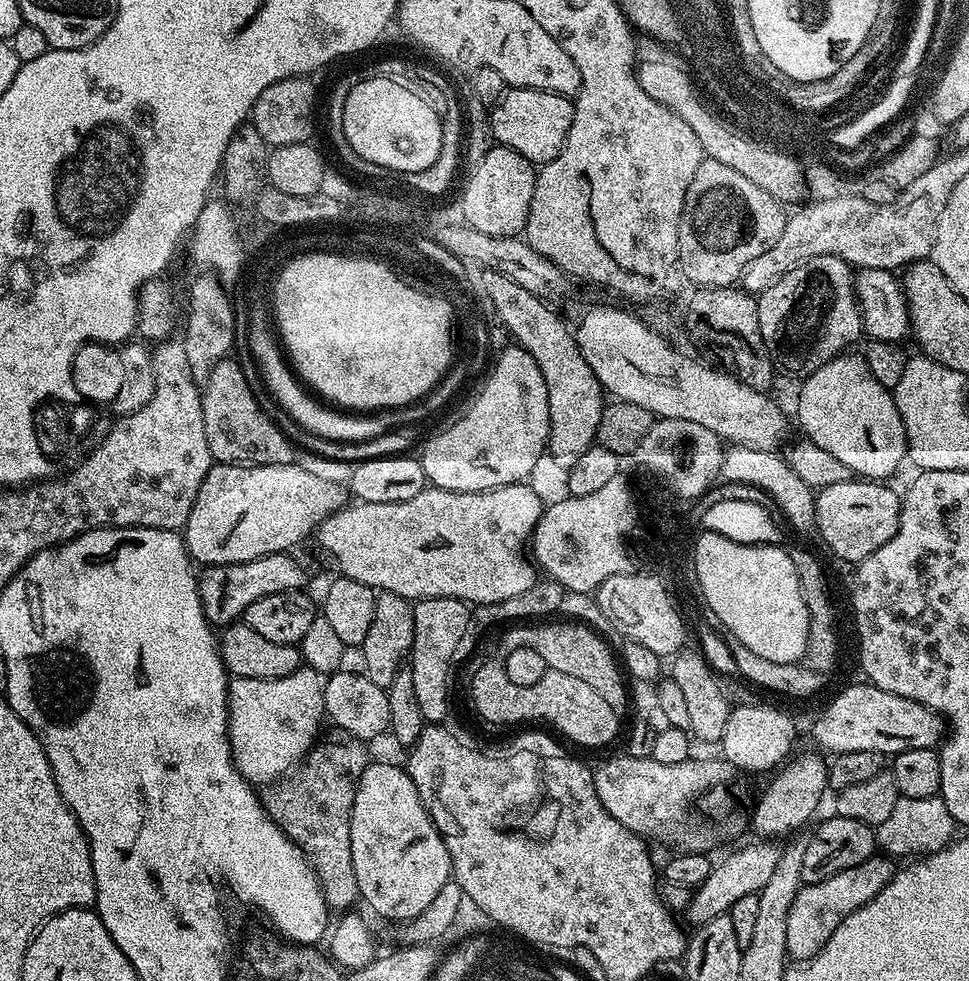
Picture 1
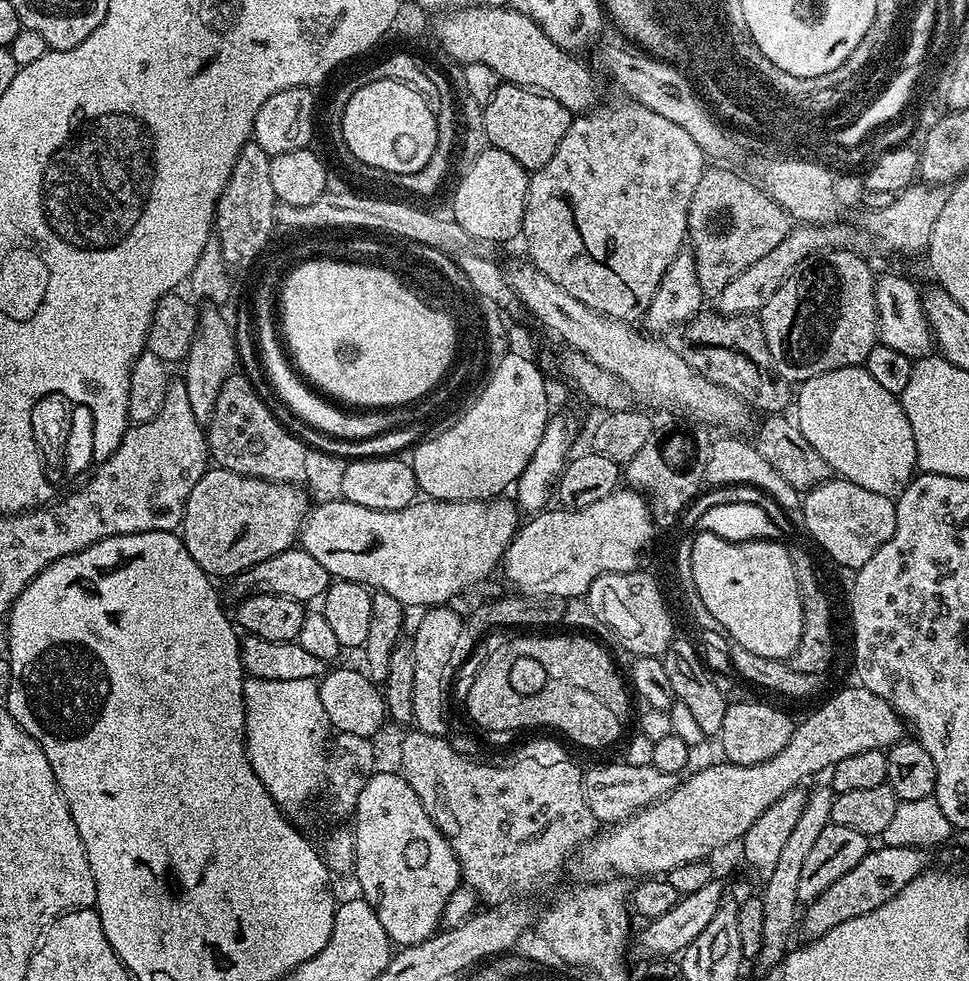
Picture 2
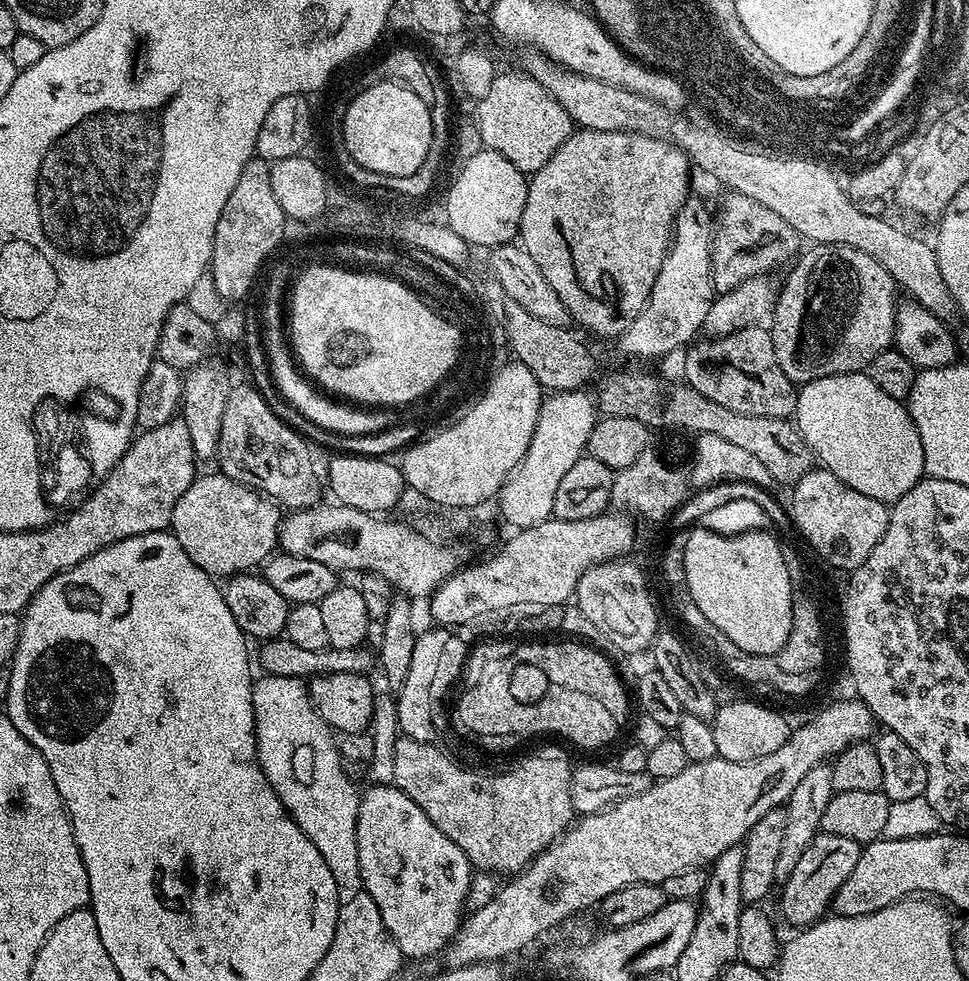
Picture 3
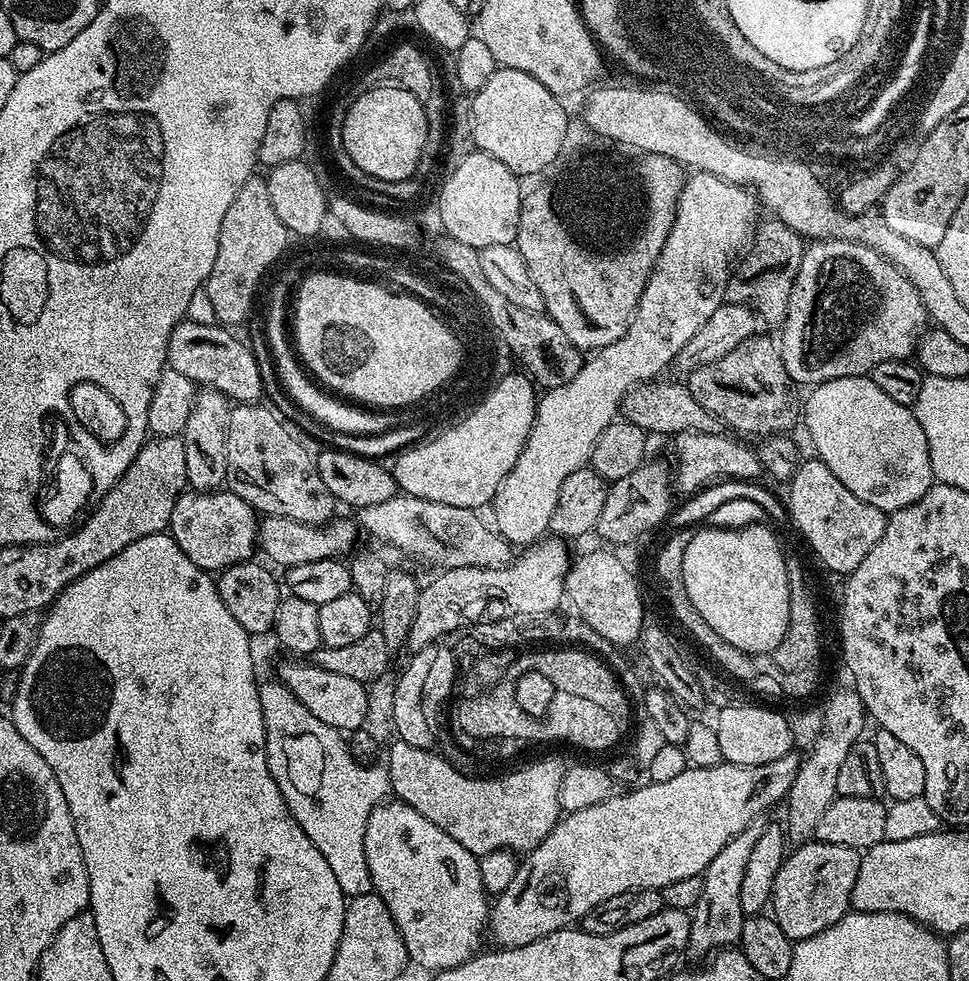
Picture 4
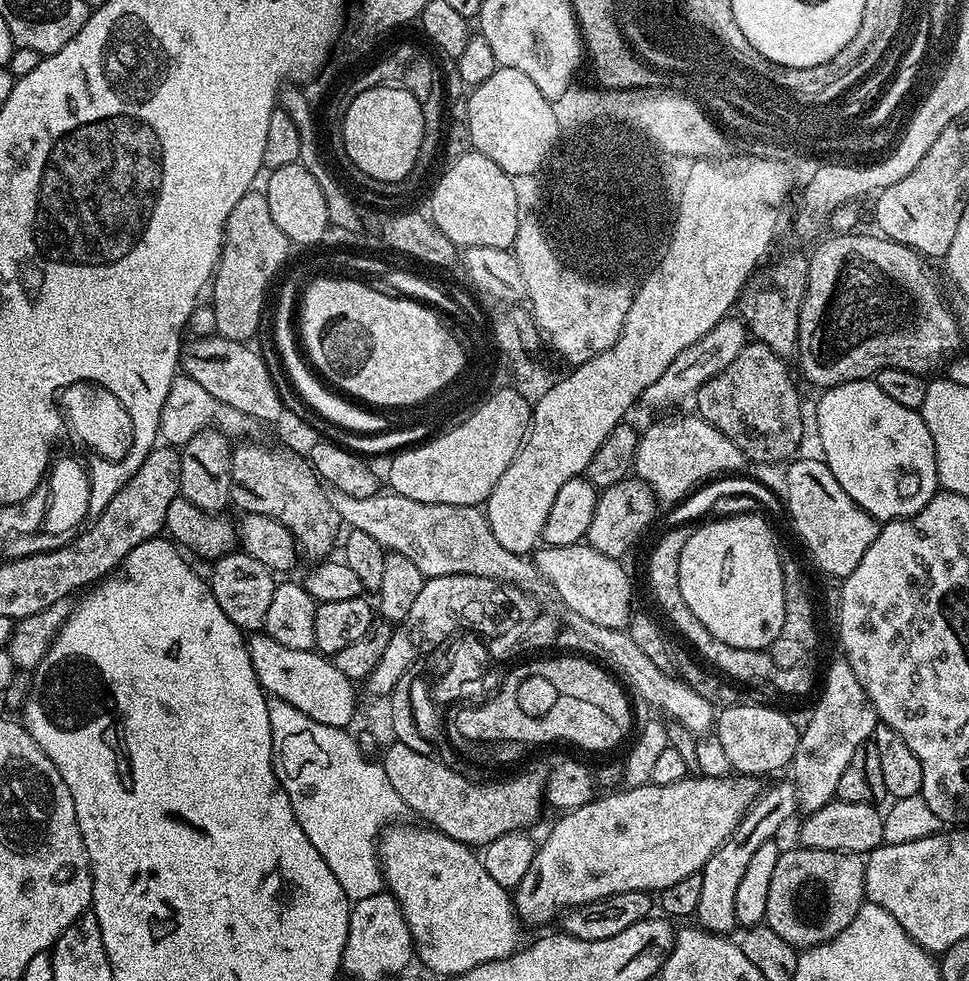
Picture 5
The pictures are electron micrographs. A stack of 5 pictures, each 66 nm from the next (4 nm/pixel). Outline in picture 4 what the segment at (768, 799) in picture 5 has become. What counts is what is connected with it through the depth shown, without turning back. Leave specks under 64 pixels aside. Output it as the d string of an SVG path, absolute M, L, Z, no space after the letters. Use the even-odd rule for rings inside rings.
M753 822L746 826L746 830L730 838L730 842L726 842L726 846L722 846L722 850L714 854L714 862L710 862L708 869L702 873L702 898L698 898L690 913L692 925L687 947L689 953L707 957L709 954L739 945L746 913L742 910L738 894L742 890L742 874L746 874L746 862L750 859L754 842L758 842L761 831L759 823Z

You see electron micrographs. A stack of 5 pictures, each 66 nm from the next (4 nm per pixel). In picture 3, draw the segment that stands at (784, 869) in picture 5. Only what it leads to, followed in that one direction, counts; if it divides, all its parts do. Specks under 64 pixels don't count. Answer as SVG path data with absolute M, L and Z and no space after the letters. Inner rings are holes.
M821 832L812 839L810 846L806 846L806 854L798 858L798 866L779 889L780 912L793 924L793 929L803 930L817 920L824 919L836 891L842 886L842 882L846 882L846 878L850 878L854 866L858 866L861 851L862 846L858 841L854 838L842 838L842 834Z

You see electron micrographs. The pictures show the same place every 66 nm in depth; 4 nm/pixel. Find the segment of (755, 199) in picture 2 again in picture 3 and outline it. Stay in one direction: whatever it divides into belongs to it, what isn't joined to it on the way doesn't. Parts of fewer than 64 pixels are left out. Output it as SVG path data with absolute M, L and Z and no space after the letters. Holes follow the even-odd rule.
M732 192L720 204L720 217L715 217L712 228L712 287L717 293L734 290L746 278L769 273L775 264L791 261L797 255L796 247L802 238L774 210L766 210L754 198ZM796 252L796 253L795 253ZM793 255L793 256L792 256ZM792 256L792 257L791 257Z

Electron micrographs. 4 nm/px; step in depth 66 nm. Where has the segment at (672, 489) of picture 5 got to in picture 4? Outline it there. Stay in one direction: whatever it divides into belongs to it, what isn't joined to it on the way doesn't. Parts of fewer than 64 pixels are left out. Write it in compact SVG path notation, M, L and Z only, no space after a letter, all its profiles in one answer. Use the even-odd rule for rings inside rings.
M681 432L675 437L676 472L674 468L674 484L684 494L699 492L701 488L721 480L743 480L745 482L761 475L762 465L755 447L747 448L739 439L731 435L724 436L720 432Z

